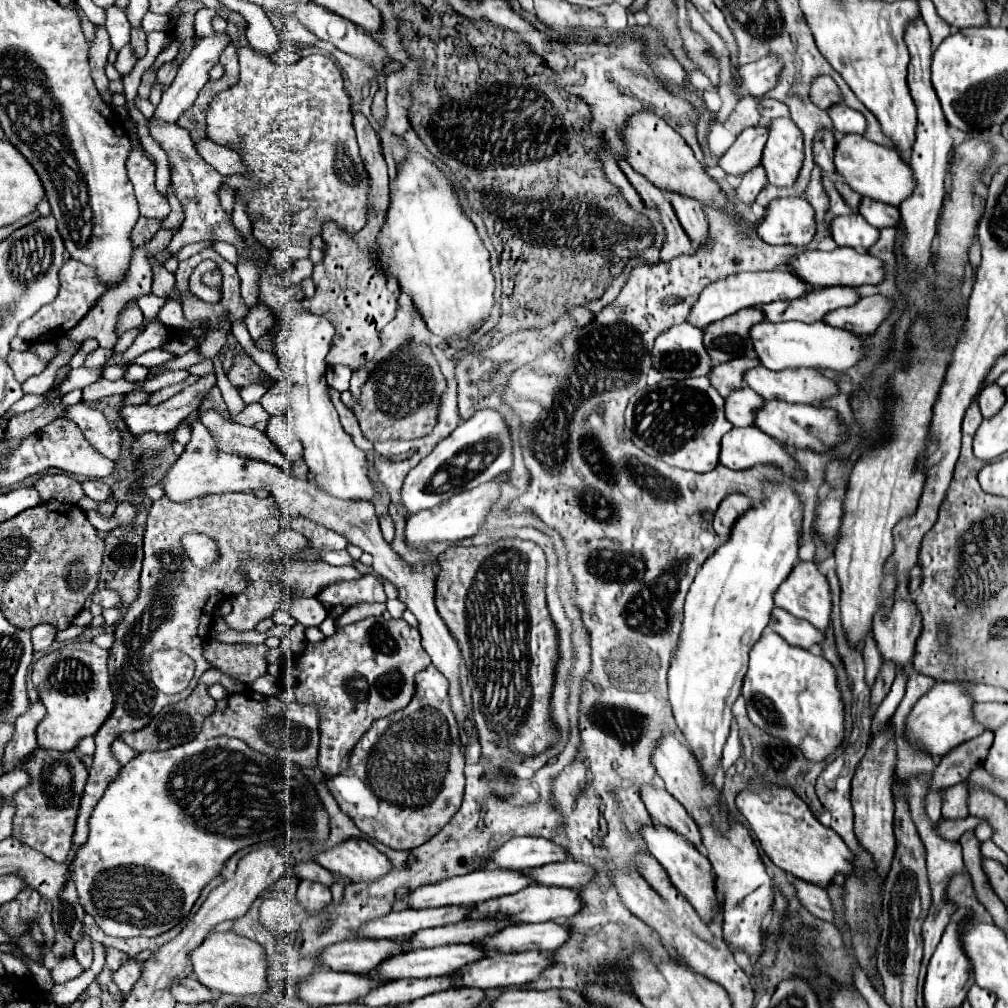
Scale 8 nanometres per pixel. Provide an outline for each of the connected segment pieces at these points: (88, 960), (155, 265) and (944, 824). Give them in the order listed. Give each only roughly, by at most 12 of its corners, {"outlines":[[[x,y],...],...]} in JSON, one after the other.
{"outlines":[[[92,939],[78,941],[74,957],[84,969],[92,965]],[[158,261],[154,269],[152,293],[166,297],[174,289],[174,277]],[[968,815],[966,819],[938,823],[944,839],[958,841],[962,833],[974,831],[984,819]]]}

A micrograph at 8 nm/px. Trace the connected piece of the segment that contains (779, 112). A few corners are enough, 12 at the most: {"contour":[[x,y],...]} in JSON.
{"contour":[[762,99],[758,111],[764,119],[788,117],[788,107]]}

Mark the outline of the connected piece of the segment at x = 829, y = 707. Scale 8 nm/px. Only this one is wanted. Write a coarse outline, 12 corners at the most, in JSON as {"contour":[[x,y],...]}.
{"contour":[[764,631],[748,717],[814,763],[844,741],[836,669]]}

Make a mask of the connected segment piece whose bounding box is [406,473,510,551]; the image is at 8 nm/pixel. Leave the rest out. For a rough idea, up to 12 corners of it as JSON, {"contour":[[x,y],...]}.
{"contour":[[510,479],[488,483],[408,519],[406,541],[460,541],[480,531]]}

